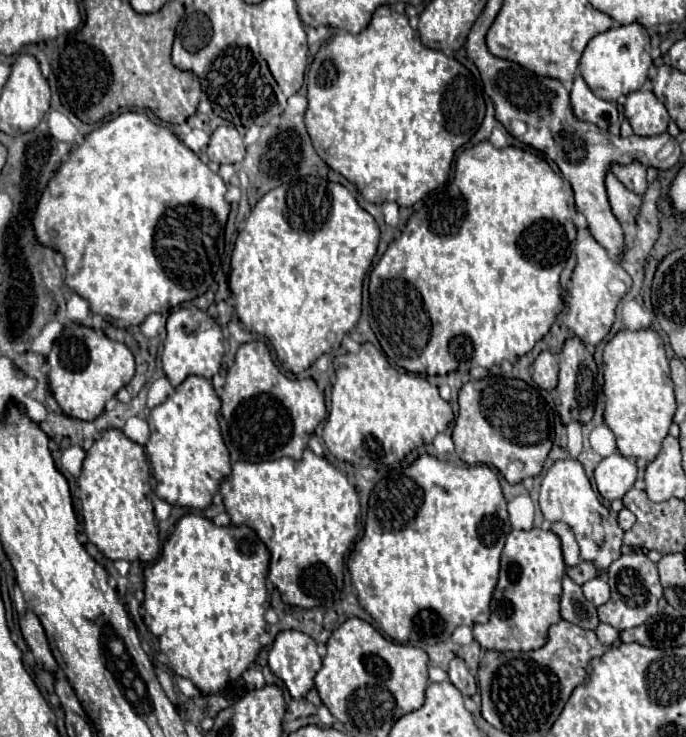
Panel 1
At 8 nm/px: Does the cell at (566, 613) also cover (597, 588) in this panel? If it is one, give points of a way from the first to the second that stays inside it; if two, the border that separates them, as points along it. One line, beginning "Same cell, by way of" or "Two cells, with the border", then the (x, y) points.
Two cells, with the border (582, 585), (582, 589), (585, 593), (585, 596), (597, 607)

